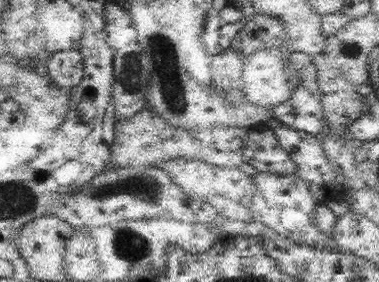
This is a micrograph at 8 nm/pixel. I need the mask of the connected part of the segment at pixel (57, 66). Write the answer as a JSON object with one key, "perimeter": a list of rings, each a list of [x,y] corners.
{"perimeter":[[[64,48],[53,54],[47,54],[50,75],[59,86],[76,86],[81,84],[85,76],[81,50]]]}

